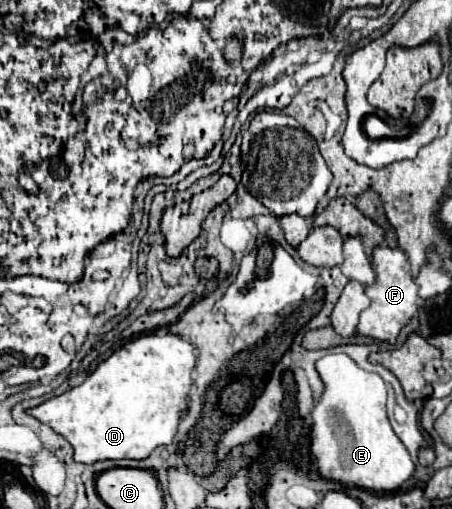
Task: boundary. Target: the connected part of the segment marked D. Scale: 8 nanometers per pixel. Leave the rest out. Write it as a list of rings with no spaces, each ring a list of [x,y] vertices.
[[[173,333],[139,334],[115,351],[109,359],[101,361],[97,369],[77,387],[67,393],[47,399],[35,409],[29,409],[35,419],[49,425],[55,433],[65,437],[73,447],[73,459],[77,463],[97,463],[105,459],[145,459],[153,449],[169,445],[177,435],[177,425],[183,411],[187,411],[187,395],[191,389],[191,371],[195,367],[195,347]]]

